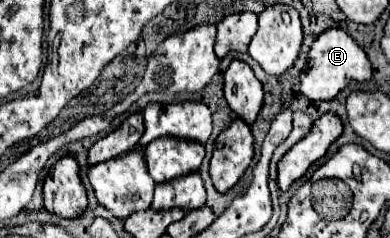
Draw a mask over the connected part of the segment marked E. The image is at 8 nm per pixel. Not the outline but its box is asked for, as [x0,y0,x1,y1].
[301,30,373,100]

